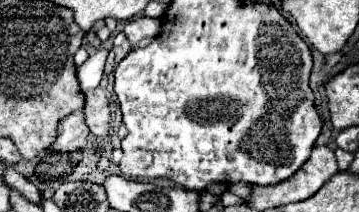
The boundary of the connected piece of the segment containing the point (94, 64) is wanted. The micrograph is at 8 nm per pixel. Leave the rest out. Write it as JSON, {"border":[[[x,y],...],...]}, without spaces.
{"border":[[[98,48],[82,66],[78,66],[78,82],[80,88],[86,92],[90,88],[96,88],[104,76],[104,64],[106,64],[108,48]]]}

